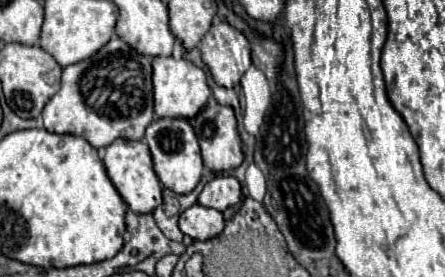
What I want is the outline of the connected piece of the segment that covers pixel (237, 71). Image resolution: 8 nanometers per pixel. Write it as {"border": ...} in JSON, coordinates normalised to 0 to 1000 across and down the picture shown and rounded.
{"border":[[[485,72],[449,152],[454,217],[485,303],[526,318],[562,245],[562,152],[503,72]]]}

